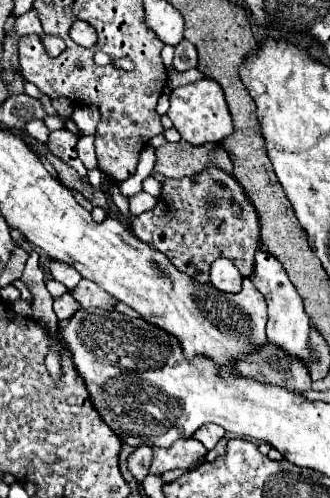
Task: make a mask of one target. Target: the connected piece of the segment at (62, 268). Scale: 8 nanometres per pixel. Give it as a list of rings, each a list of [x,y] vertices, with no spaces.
[[[50,261],[50,275],[56,281],[64,283],[68,287],[68,291],[72,291],[76,287],[76,283],[82,279],[74,267],[68,267],[68,263],[56,263],[56,261]]]

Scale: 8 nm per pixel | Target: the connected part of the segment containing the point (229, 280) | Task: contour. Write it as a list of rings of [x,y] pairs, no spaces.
[[[220,257],[212,263],[210,269],[210,283],[218,289],[218,291],[226,291],[226,293],[238,293],[242,287],[242,275],[238,273],[238,269],[232,265],[232,261]]]

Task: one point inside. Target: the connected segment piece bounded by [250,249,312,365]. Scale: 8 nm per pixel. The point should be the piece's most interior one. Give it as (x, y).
(288, 325)

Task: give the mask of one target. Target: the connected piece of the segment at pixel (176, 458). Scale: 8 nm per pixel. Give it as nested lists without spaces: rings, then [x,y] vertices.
[[[178,439],[168,449],[154,447],[154,461],[150,467],[150,473],[164,473],[170,469],[194,469],[202,463],[206,451],[204,445],[196,439]]]

